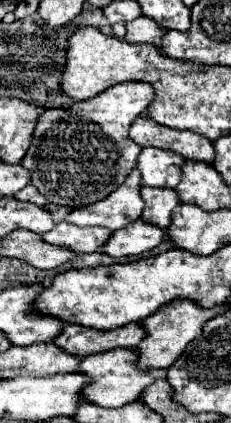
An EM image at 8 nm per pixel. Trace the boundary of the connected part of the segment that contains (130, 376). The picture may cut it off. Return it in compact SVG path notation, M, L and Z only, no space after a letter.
M112 349L112 351L104 351L104 353L96 353L96 355L88 355L80 361L80 371L82 375L90 377L88 387L84 387L84 391L80 395L84 395L86 401L96 403L98 407L122 407L126 403L132 403L138 399L138 395L142 393L144 387L148 387L150 383L154 383L156 379L166 379L166 371L142 371L136 365L138 361L138 353L132 349Z

